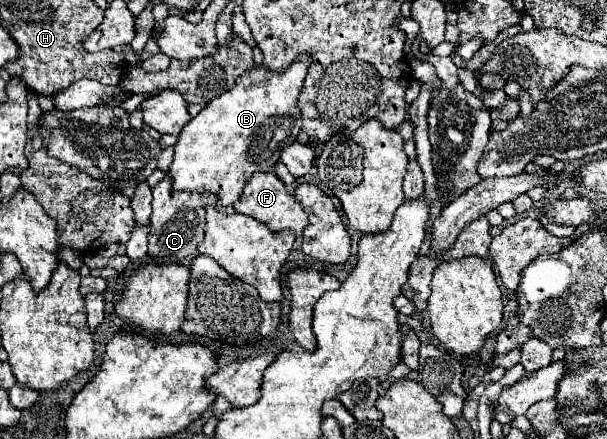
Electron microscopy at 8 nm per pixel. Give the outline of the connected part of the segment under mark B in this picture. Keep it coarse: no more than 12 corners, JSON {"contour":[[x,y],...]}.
{"contour":[[309,57],[243,73],[177,135],[173,191],[239,199],[301,131]]}

